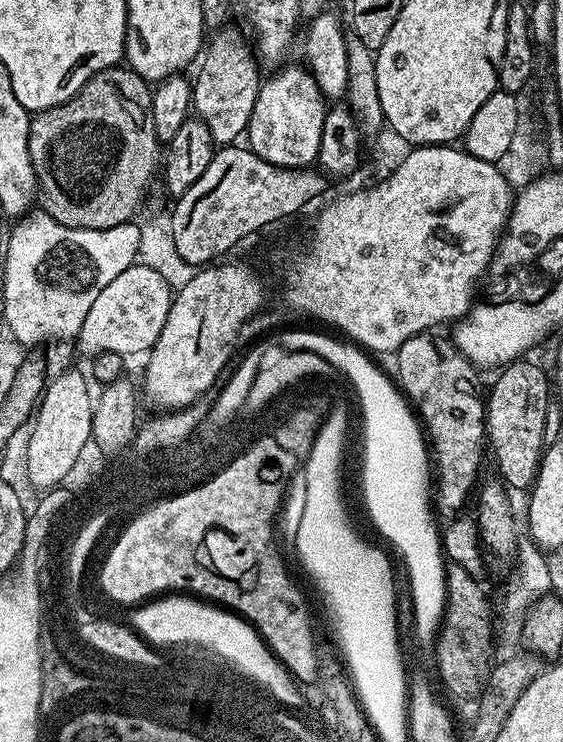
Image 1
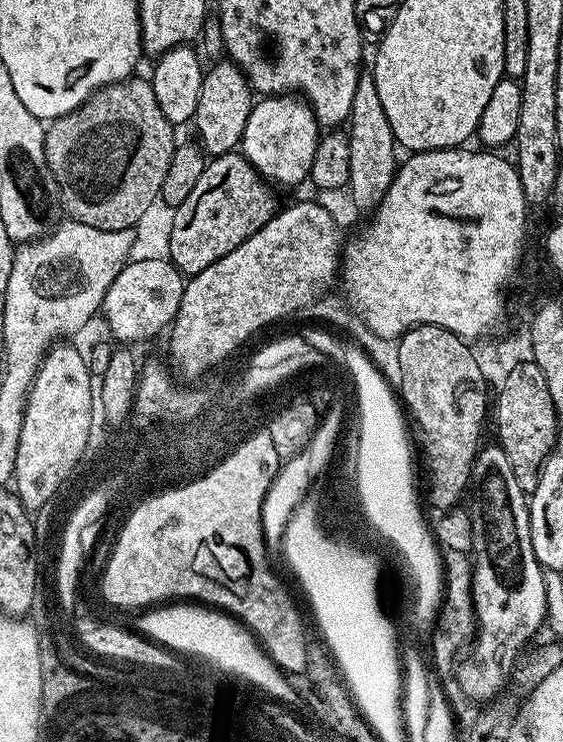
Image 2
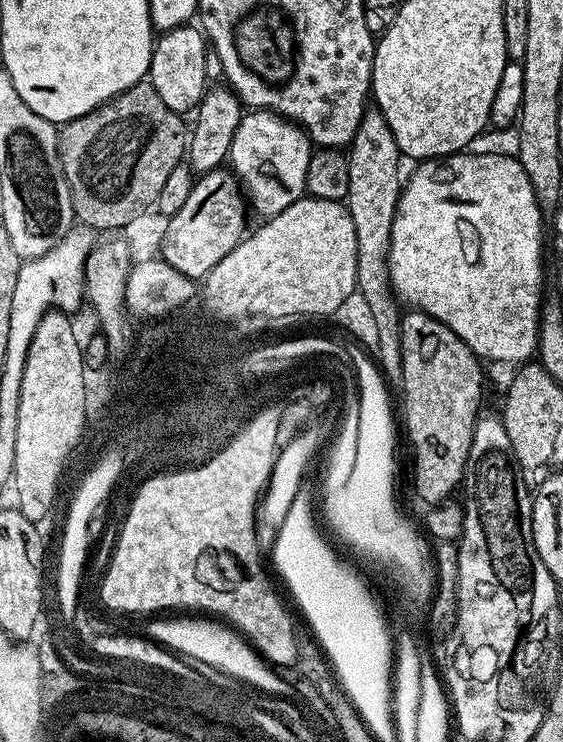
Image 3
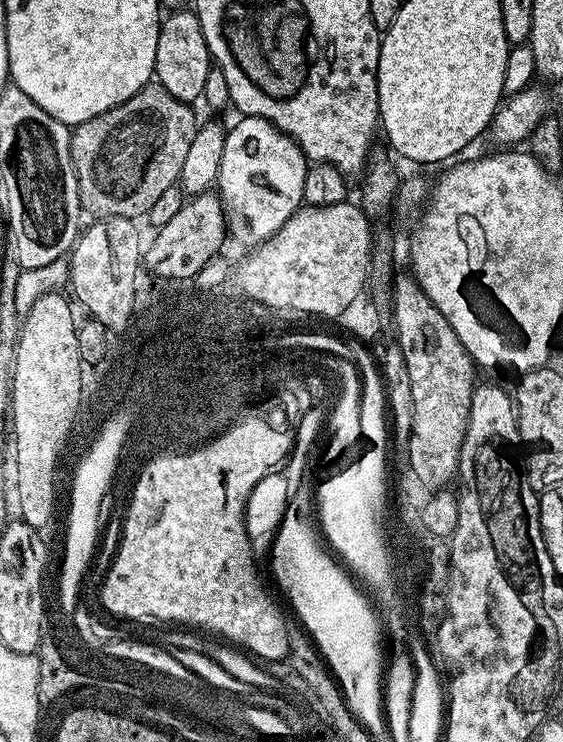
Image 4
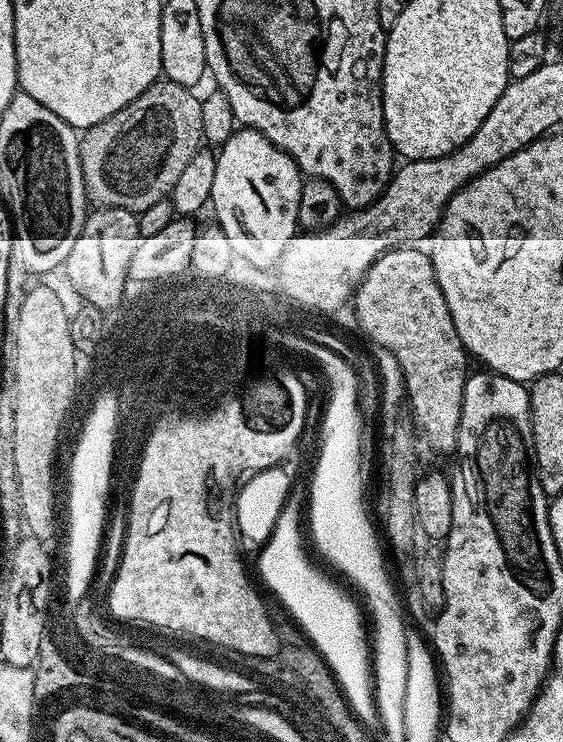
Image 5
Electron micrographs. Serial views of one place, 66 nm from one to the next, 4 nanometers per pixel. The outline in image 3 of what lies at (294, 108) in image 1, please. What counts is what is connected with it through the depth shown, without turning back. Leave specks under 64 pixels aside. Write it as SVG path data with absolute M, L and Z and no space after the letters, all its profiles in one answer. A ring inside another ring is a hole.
M248 110L241 115L238 130L234 130L234 142L230 142L227 163L231 171L235 173L236 179L239 180L240 187L246 190L251 211L253 213L256 211L262 216L260 218L271 218L305 195L306 166L310 166L313 151L312 141L299 124L293 124L291 120L277 116L274 112Z

